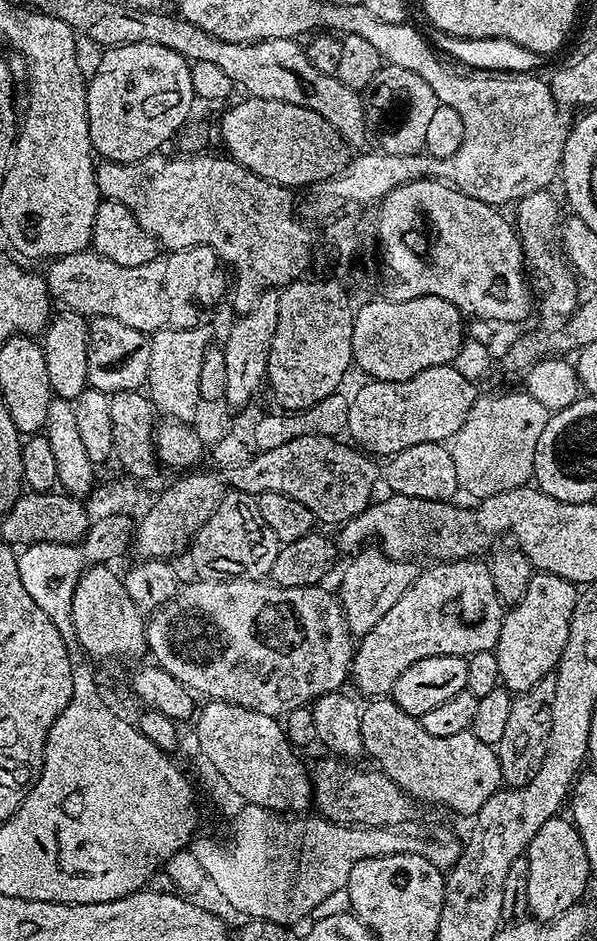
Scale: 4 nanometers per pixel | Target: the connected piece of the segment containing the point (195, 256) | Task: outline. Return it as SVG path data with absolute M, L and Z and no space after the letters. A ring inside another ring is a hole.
M199 244L193 248L177 248L167 254L157 255L156 259L142 266L118 266L118 262L110 262L110 258L99 256L94 251L85 250L57 256L47 265L46 279L48 290L53 301L67 306L71 311L82 314L86 318L93 316L109 316L118 318L118 322L126 322L126 326L134 326L134 330L151 334L158 328L193 328L201 323L204 312L208 312L226 292L226 276L222 271L220 258L210 246Z

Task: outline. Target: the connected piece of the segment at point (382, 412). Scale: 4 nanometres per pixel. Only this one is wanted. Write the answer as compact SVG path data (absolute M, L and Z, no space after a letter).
M451 363L426 368L402 381L366 382L349 399L346 430L365 451L382 454L384 458L418 442L449 441L478 399L477 385L464 378Z

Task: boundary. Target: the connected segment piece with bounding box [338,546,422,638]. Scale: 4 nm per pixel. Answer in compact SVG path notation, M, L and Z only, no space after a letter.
M376 546L361 547L353 556L356 557L345 566L340 576L338 599L344 609L344 621L348 623L349 632L359 638L378 626L380 619L390 611L390 606L394 606L394 602L398 602L398 598L410 590L422 568L411 559L387 556Z

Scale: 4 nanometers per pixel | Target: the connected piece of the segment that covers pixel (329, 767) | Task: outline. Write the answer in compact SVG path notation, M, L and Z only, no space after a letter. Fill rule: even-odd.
M325 755L325 760L320 760L316 765L311 765L310 775L312 777L312 800L314 801L315 811L321 817L328 817L335 821L349 821L359 824L374 824L378 826L393 825L400 826L412 812L413 801L407 792L391 780L385 772L380 771L379 767L359 768L356 762L349 762L344 758L337 758L335 755Z

